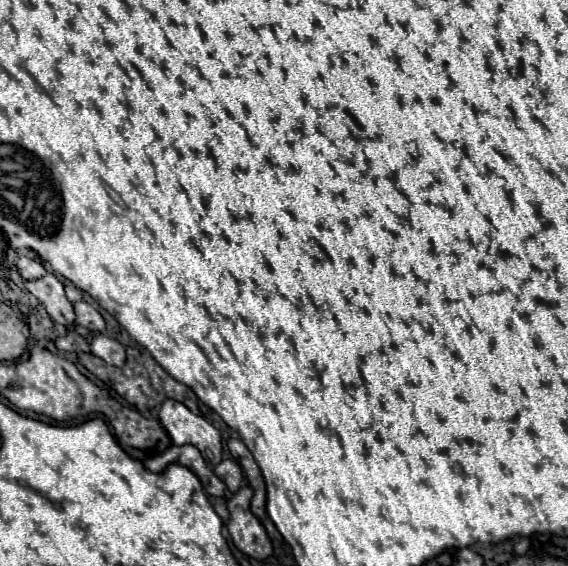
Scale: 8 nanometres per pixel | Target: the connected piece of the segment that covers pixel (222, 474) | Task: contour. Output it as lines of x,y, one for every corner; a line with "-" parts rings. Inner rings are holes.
222,460
222,462
214,468
214,474
228,486
230,492
238,492
238,488
240,488
242,482
244,482
242,468
240,468
234,460

